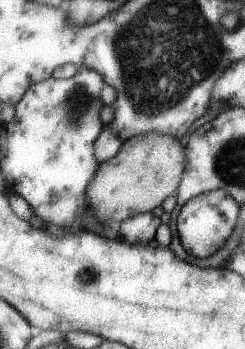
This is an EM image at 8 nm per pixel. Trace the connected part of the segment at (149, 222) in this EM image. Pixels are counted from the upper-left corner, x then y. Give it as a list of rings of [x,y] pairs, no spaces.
[[[150,211],[123,221],[117,231],[123,243],[147,246],[153,239],[156,239],[156,231],[161,224],[160,218]]]

